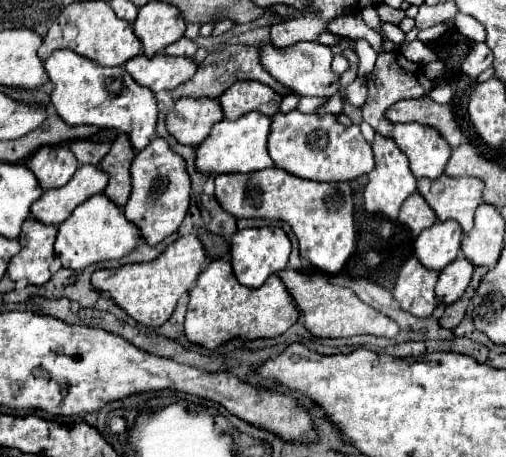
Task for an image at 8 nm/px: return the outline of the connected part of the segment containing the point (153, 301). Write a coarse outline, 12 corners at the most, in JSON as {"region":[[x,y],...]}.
{"region":[[185,235],[149,263],[101,269],[99,291],[161,327],[207,261]]}

